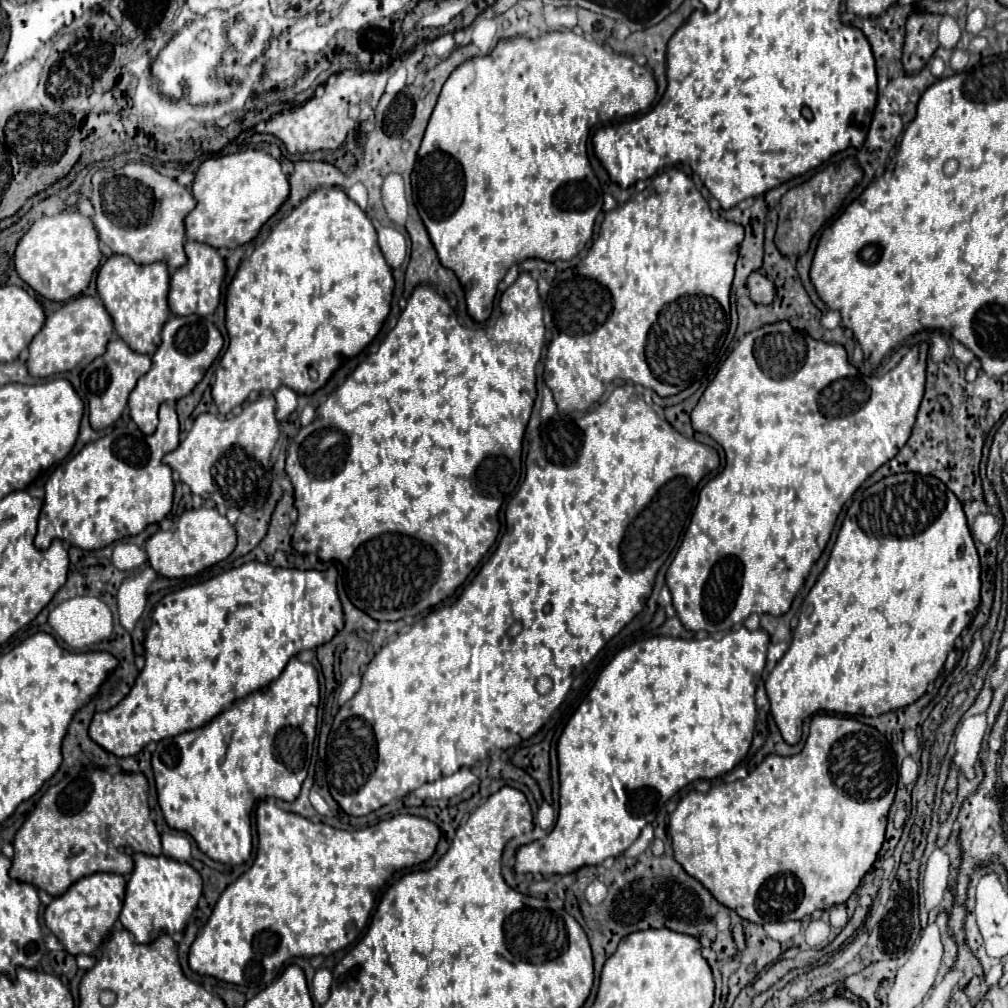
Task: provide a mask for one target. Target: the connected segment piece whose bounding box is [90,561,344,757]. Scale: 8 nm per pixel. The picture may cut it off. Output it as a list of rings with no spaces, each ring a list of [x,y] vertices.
[[[250,561],[236,569],[224,571],[216,575],[214,579],[208,579],[204,583],[166,595],[154,609],[152,627],[146,633],[146,641],[144,641],[146,667],[140,671],[128,697],[124,697],[114,709],[94,715],[90,723],[92,741],[96,741],[100,747],[104,747],[108,753],[114,753],[116,757],[132,757],[132,755],[138,755],[152,741],[162,741],[164,737],[176,737],[176,733],[186,733],[188,729],[200,729],[200,725],[208,725],[208,721],[212,721],[216,713],[222,713],[224,709],[228,709],[228,705],[232,705],[236,697],[246,697],[248,693],[254,693],[256,689],[262,689],[264,685],[270,685],[272,681],[276,681],[276,677],[280,677],[280,673],[284,671],[284,665],[288,665],[292,657],[296,657],[302,651],[308,651],[308,649],[314,651],[320,645],[330,643],[332,637],[344,627],[344,613],[342,613],[342,605],[336,593],[336,575],[338,573],[334,567],[330,567],[328,571],[298,571],[298,569],[282,569],[282,567],[272,567],[268,563]]]

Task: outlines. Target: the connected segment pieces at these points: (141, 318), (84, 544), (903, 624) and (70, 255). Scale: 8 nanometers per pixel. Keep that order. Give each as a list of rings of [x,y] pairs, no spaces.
[[[112,255],[98,271],[98,295],[114,319],[116,333],[132,351],[154,355],[160,347],[160,329],[168,321],[168,289],[170,273],[164,263],[136,265],[126,255]]]
[[[168,405],[160,407],[160,423],[154,435],[144,435],[140,433],[138,427],[126,425],[126,427],[114,427],[112,433],[108,433],[106,437],[88,443],[70,461],[58,465],[48,479],[44,507],[38,519],[38,535],[34,541],[36,547],[48,549],[54,539],[64,539],[70,545],[76,545],[84,551],[94,551],[114,541],[134,537],[142,533],[150,523],[160,523],[170,513],[174,499],[172,469],[164,465],[162,459],[164,455],[172,453],[172,449],[176,449],[178,443],[180,443],[178,417],[176,411]]]
[[[900,473],[884,477],[882,481],[874,483],[872,487],[864,489],[860,495],[854,497],[852,505],[848,507],[848,513],[844,517],[844,523],[840,527],[836,545],[830,553],[830,561],[822,575],[818,577],[816,585],[804,599],[798,627],[794,629],[790,649],[786,655],[778,661],[770,677],[766,679],[766,693],[770,699],[770,711],[772,717],[782,733],[782,739],[788,745],[796,745],[800,741],[800,729],[806,717],[812,717],[816,713],[842,713],[842,715],[868,715],[878,717],[888,711],[908,707],[914,701],[918,701],[924,693],[930,681],[934,681],[944,667],[944,661],[948,653],[954,649],[954,641],[960,637],[960,633],[970,625],[970,621],[976,615],[976,609],[980,605],[980,561],[974,547],[974,539],[970,535],[966,515],[962,511],[960,501],[956,495],[936,477],[930,475],[918,475],[918,473]]]
[[[72,209],[34,221],[26,235],[20,239],[14,253],[14,267],[22,281],[26,281],[42,297],[62,303],[88,289],[94,271],[100,267],[100,261],[100,237],[92,219]]]

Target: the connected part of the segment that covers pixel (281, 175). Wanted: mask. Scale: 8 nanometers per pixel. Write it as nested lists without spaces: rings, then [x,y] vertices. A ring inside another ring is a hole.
[[[250,149],[236,155],[206,159],[196,171],[192,193],[198,205],[186,217],[186,235],[216,249],[236,249],[250,243],[260,233],[262,225],[278,213],[284,201],[288,201],[290,185],[278,159]]]

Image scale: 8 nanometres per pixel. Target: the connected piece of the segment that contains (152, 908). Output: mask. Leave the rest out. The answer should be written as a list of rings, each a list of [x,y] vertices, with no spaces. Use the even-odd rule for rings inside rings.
[[[134,855],[134,871],[128,879],[126,899],[120,913],[120,923],[130,931],[140,945],[152,943],[162,933],[182,933],[202,895],[202,877],[188,863],[178,863],[164,855],[152,857]]]

